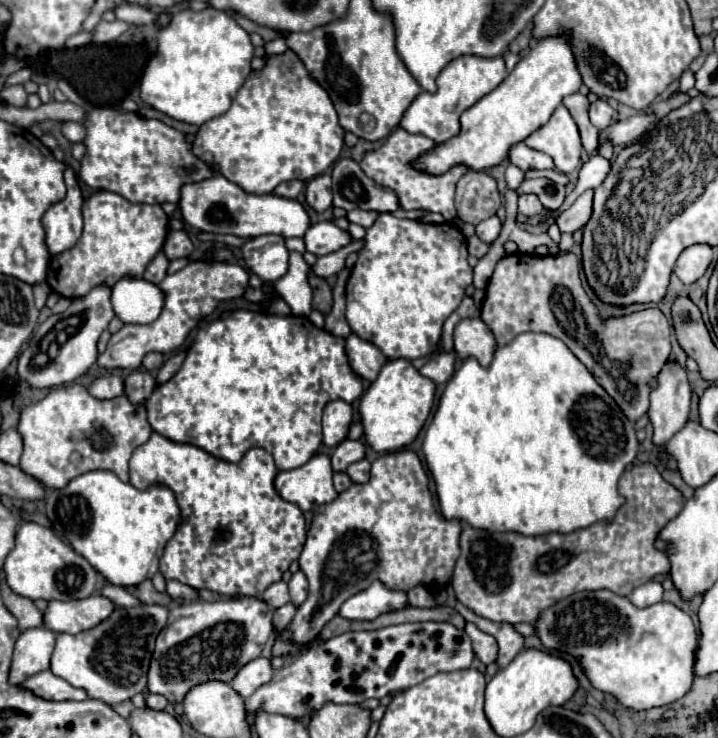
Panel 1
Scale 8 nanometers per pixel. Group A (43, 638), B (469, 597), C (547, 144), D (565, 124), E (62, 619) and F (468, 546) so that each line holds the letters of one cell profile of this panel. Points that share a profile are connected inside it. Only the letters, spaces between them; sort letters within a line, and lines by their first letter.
A
B F
C D
E

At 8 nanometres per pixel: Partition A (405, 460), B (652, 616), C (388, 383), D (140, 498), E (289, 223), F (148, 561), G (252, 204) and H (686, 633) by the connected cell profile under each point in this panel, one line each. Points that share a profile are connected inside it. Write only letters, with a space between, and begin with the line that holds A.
A
B H
C
D F
E G

